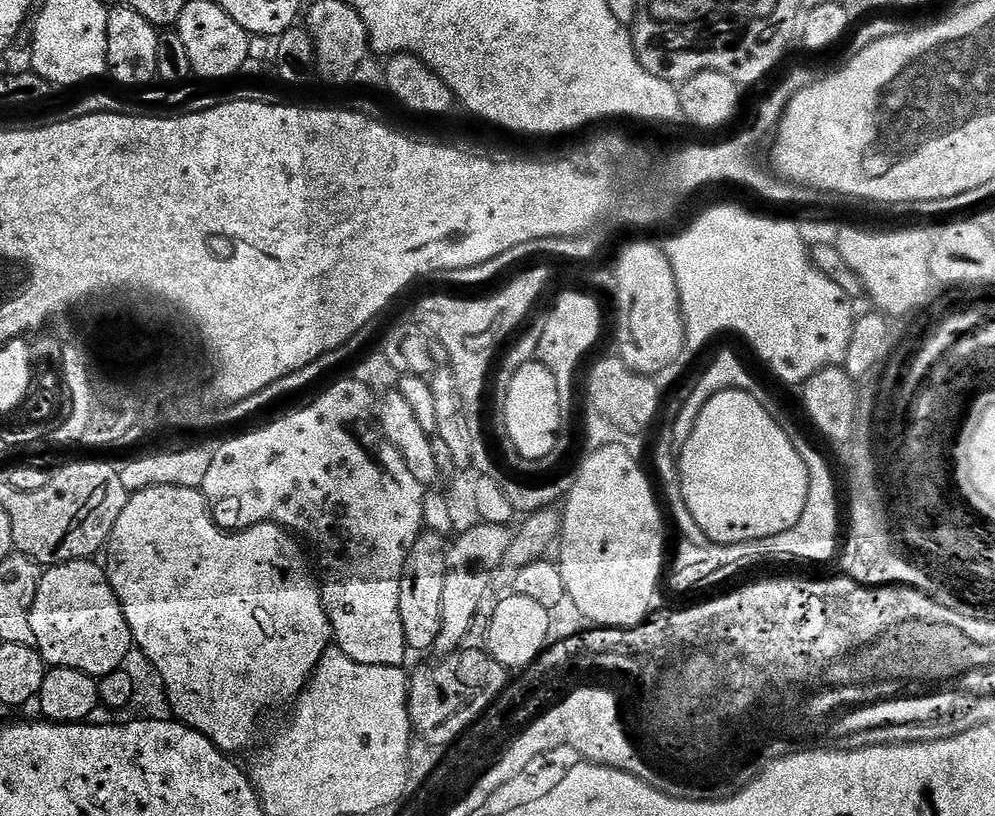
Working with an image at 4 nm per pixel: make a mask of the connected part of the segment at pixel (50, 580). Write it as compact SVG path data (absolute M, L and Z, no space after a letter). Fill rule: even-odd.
M91 559L71 560L69 564L49 567L40 579L38 594L30 614L30 626L34 626L35 649L40 653L45 665L53 668L69 668L82 674L99 678L125 667L124 659L128 651L133 651L132 631L124 617L122 606L110 586L105 569Z

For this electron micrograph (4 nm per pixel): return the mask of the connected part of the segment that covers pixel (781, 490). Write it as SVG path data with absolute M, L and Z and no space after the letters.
M743 390L719 392L714 394L714 398L710 398L710 402L706 402L706 406L702 406L702 414L698 414L698 422L694 422L694 430L690 430L690 438L686 438L686 442L679 449L678 465L681 492L684 495L686 506L689 507L695 522L702 528L702 533L708 535L715 543L743 546L751 540L761 540L770 538L774 534L782 534L782 530L790 530L790 526L794 526L798 522L798 518L802 517L802 512L806 507L810 478L807 476L802 454L798 454L798 450L794 450L794 442L790 442L786 430L782 430L779 422L754 397L746 394Z

